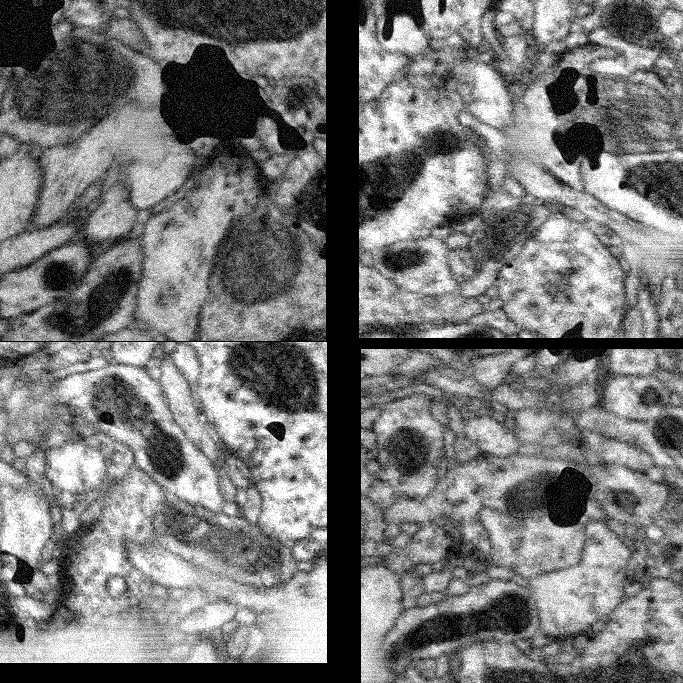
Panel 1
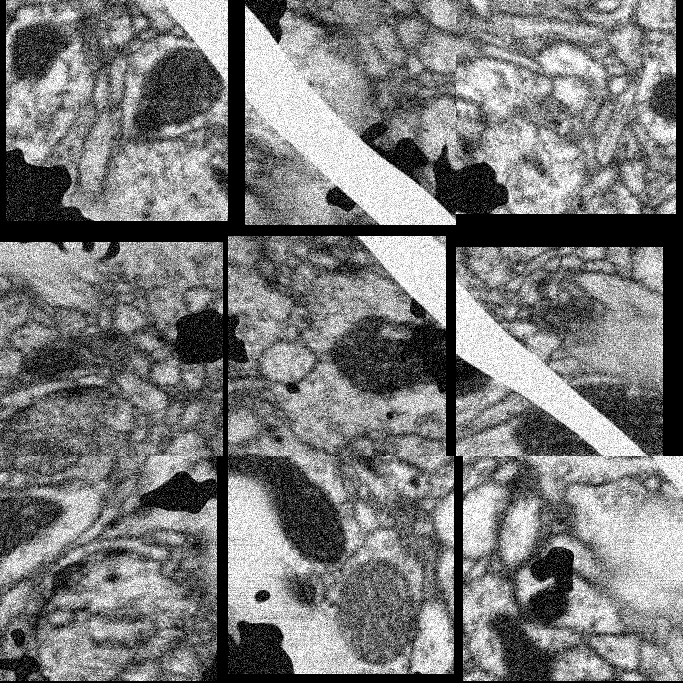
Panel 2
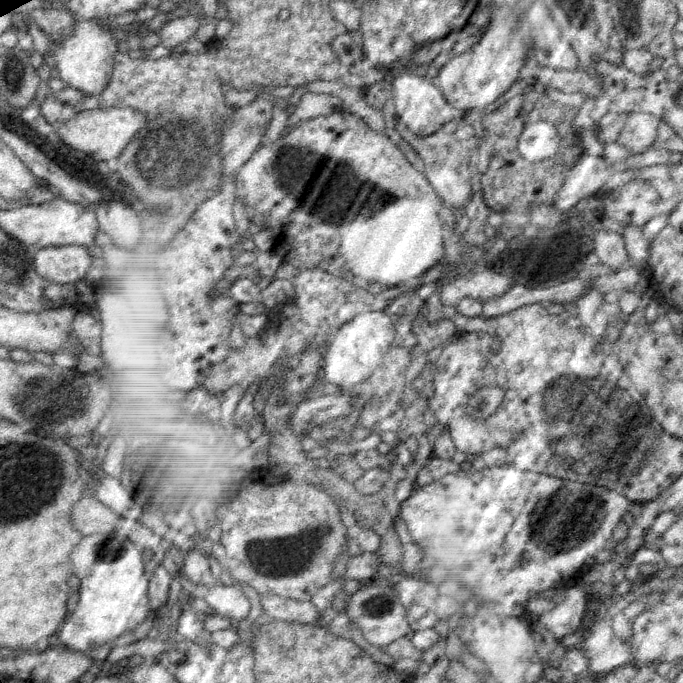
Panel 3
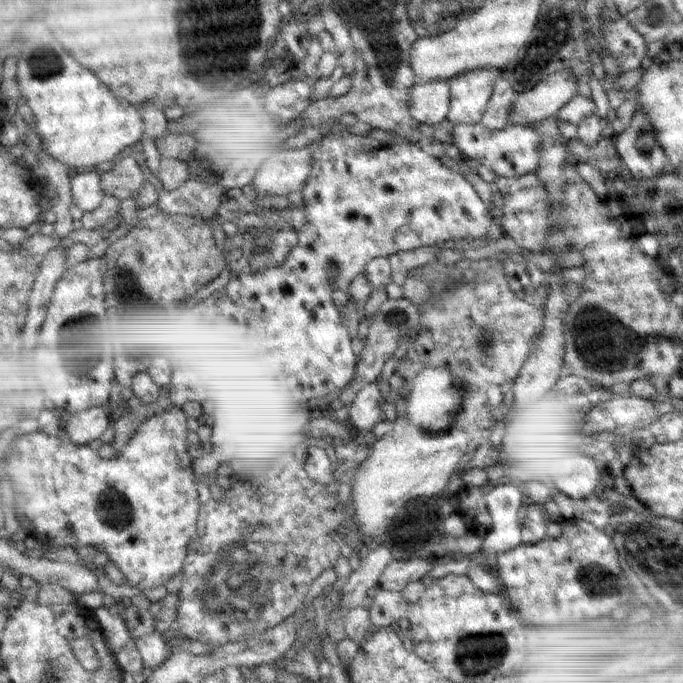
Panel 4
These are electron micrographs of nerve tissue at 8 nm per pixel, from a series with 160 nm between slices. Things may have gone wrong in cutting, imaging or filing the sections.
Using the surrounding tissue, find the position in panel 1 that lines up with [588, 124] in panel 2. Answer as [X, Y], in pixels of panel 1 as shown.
[491, 487]

